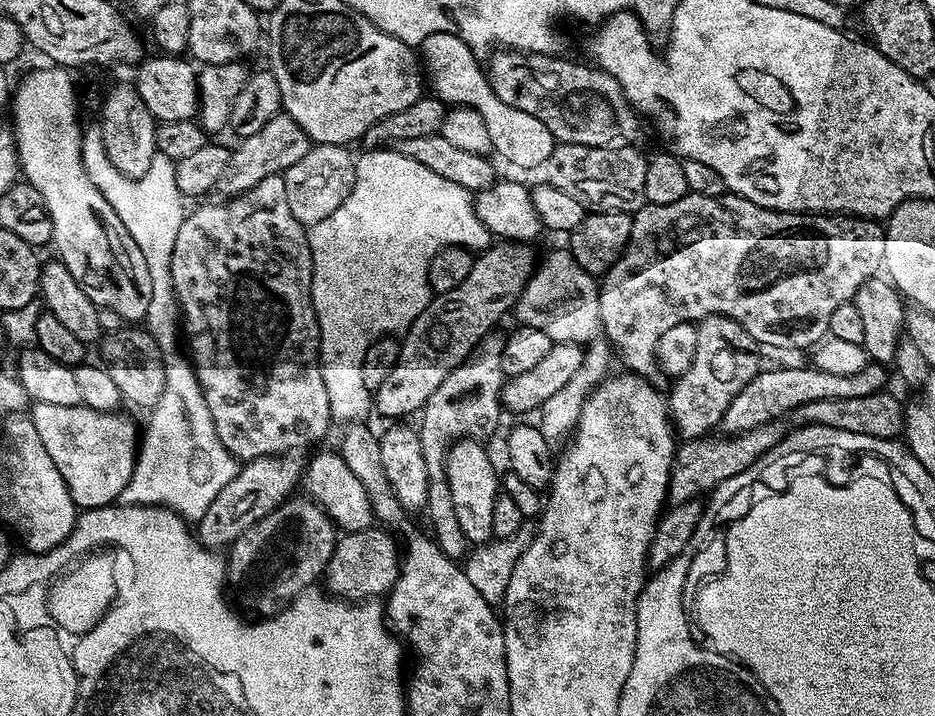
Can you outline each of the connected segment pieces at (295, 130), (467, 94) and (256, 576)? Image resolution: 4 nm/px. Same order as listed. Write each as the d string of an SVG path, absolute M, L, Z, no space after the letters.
M286 114L270 118L270 122L266 122L266 126L258 130L258 134L245 136L239 143L236 149L233 147L229 151L226 170L222 170L222 178L218 178L215 186L215 191L221 192L221 197L224 198L241 196L246 190L258 186L262 178L279 176L286 170L290 170L294 162L306 158L308 151L314 147L306 133L294 122L294 118Z
M452 32L431 34L420 45L420 61L427 85L429 82L429 89L436 99L449 107L478 110L489 131L495 155L524 170L543 167L556 145L550 130L538 118L506 105L494 94L479 57L465 40Z
M289 498L280 504L266 518L254 522L250 530L241 534L226 552L226 584L236 595L236 600L244 608L249 608L260 618L274 616L288 607L301 592L309 591L316 579L325 575L338 539L338 529L320 505L310 499Z

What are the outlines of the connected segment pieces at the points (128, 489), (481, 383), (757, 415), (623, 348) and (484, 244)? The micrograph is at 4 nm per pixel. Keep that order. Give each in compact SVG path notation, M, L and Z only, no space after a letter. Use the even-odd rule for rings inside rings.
M93 122L84 128L84 142L82 158L86 166L86 174L90 176L90 182L98 188L101 194L110 202L114 214L118 218L127 221L131 208L137 208L142 215L148 216L152 212L153 224L144 224L138 231L138 250L142 252L142 258L146 258L146 270L150 274L150 306L146 317L146 331L156 339L156 345L164 358L164 389L158 398L158 402L150 410L152 416L148 425L143 425L142 439L138 444L136 465L130 474L130 482L122 490L119 503L121 505L151 505L153 508L166 508L188 522L198 522L202 514L206 514L206 506L218 498L218 490L227 486L236 477L238 461L231 456L222 446L218 434L214 430L214 422L210 418L210 410L204 401L204 395L200 389L200 380L196 376L196 370L183 355L176 356L176 334L174 328L178 326L178 305L176 295L172 292L172 279L170 278L170 258L174 254L174 241L178 238L178 230L182 226L186 215L186 198L178 190L178 178L176 177L176 165L170 159L159 154L150 162L150 170L142 174L142 178L131 180L129 176L123 176L118 170L114 170L114 162L106 158L106 146L102 142L102 130L99 123Z
M493 330L482 337L474 346L472 353L442 381L442 386L438 386L438 390L430 394L430 398L425 402L418 416L422 459L426 462L428 475L428 497L423 511L428 512L429 522L437 528L435 539L441 551L451 558L465 555L466 541L458 526L458 517L454 514L454 502L450 498L450 486L446 482L444 463L448 451L457 440L483 441L484 432L492 432L500 424L500 412L502 413L500 392L504 389L506 379L502 370L502 350L505 339L505 333L503 331L500 333L500 330Z
M869 362L854 375L842 376L823 372L820 368L772 368L762 370L738 390L734 402L726 406L726 414L718 425L725 437L737 436L743 432L754 430L771 420L779 420L785 414L791 414L798 406L806 406L806 402L814 402L822 398L866 398L866 394L874 394L885 387L889 369L885 365Z
M689 194L678 198L678 202L670 202L670 206L658 206L657 204L645 203L644 207L639 208L632 216L632 229L630 230L630 238L628 245L624 247L624 252L614 262L614 266L610 266L610 270L605 272L602 279L599 281L600 285L600 315L602 316L602 326L605 328L606 338L609 340L612 351L625 364L625 369L631 370L633 373L644 374L647 373L648 363L651 365L654 360L654 349L656 342L662 334L666 334L666 330L670 330L670 326L678 326L679 324L686 324L689 322L699 322L705 320L707 316L725 316L734 322L738 322L746 330L746 334L750 334L750 338L756 340L757 345L768 348L808 348L819 345L821 341L829 335L830 320L834 313L843 304L851 304L855 301L858 294L858 288L862 286L871 276L877 275L884 268L884 255L886 254L886 232L877 221L862 220L850 216L841 216L839 214L809 214L806 212L779 212L778 210L770 210L758 206L754 202L750 202L746 198L735 194L725 194L723 196L715 196L714 198L706 198L702 194Z
M364 150L361 153L361 156L358 156L356 160L356 181L352 187L352 193L348 195L346 202L342 202L342 206L338 206L338 210L334 210L334 214L330 214L330 218L311 225L308 233L308 241L312 251L312 301L314 302L314 310L320 327L322 382L326 382L326 394L330 397L330 414L333 421L340 423L341 420L341 425L344 426L367 421L369 419L367 417L368 412L370 416L374 408L373 393L369 392L366 384L362 382L362 358L366 358L366 350L376 340L392 338L397 334L407 332L409 326L414 322L414 318L418 318L418 314L422 314L422 310L426 310L426 306L432 300L434 293L428 284L430 262L443 248L449 246L463 246L469 250L483 250L489 247L490 244L490 234L486 230L486 226L482 226L482 222L476 213L473 193L467 192L462 186L454 186L454 182L446 182L446 178L433 174L426 166L415 162L414 158L406 158L405 155L395 150ZM448 220L452 220L452 224L456 229L448 228Z

